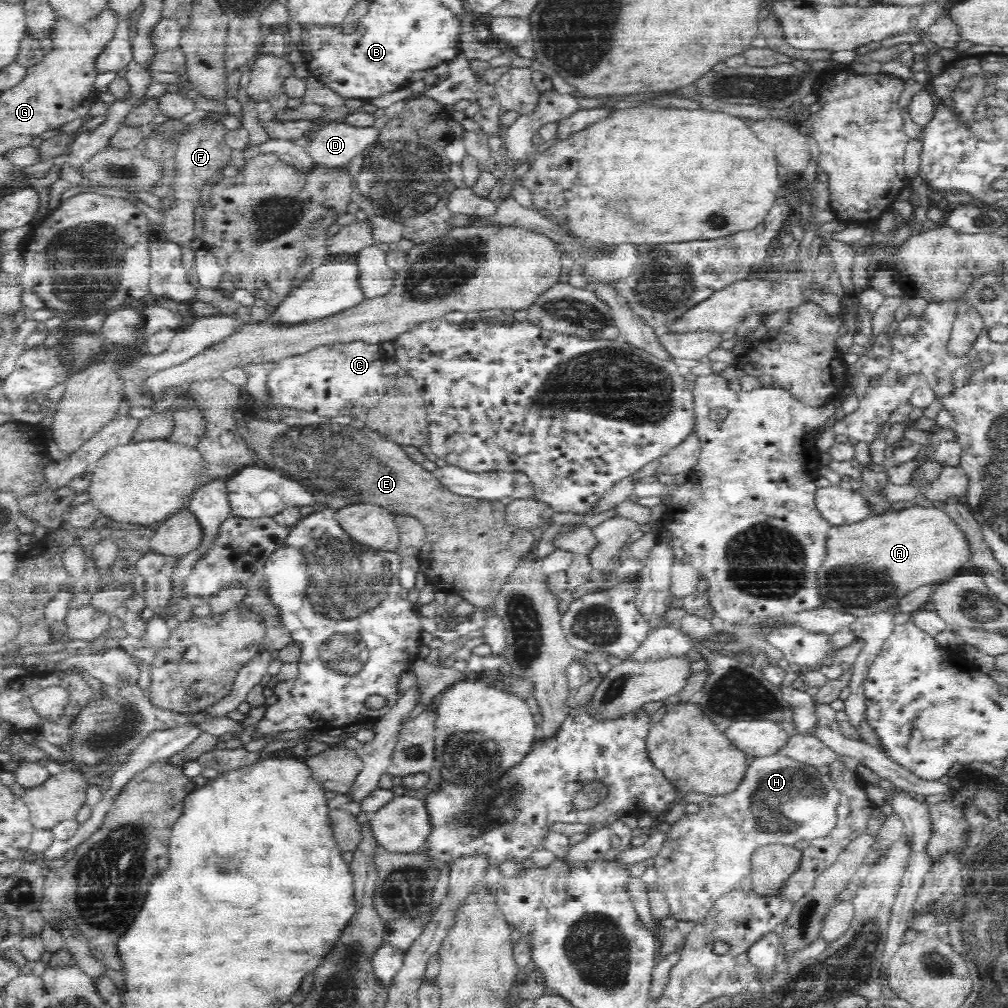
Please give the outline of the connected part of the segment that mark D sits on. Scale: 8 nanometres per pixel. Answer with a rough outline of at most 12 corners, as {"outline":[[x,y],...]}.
{"outline":[[324,124],[305,148],[322,167],[346,166],[379,134]]}

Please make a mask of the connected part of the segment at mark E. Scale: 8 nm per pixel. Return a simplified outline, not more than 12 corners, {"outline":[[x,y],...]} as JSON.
{"outline":[[243,417],[266,466],[315,504],[425,530],[420,572],[489,608],[530,531],[454,494],[403,445],[338,423]]}

